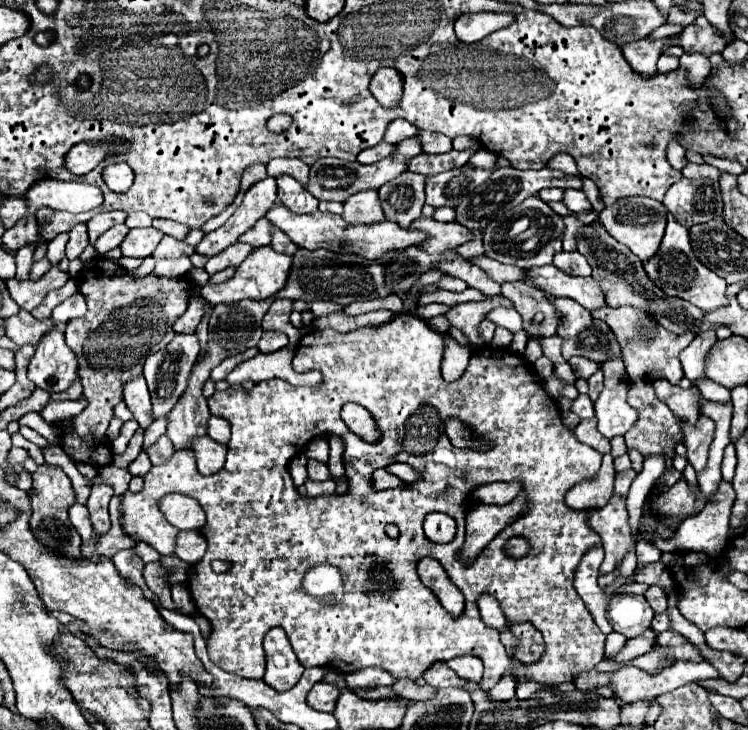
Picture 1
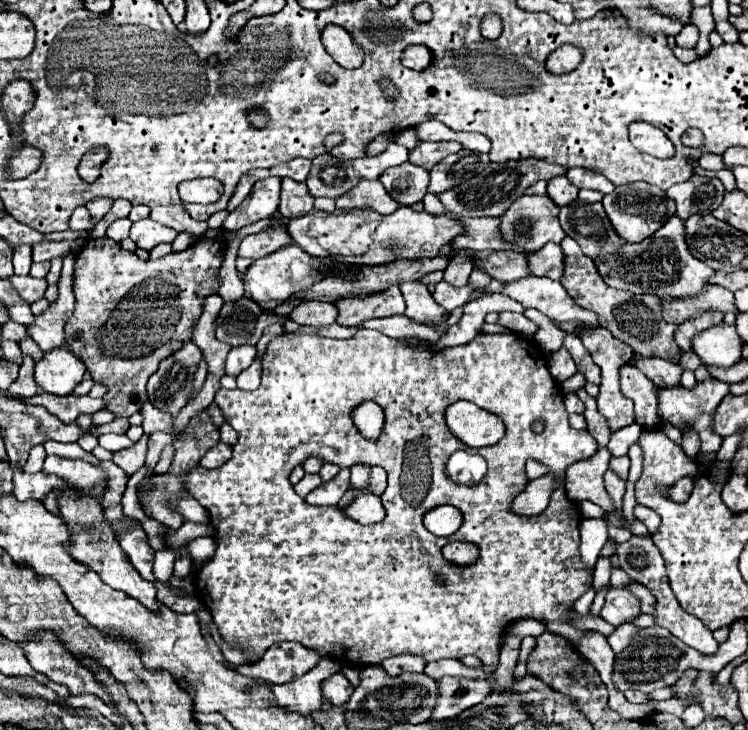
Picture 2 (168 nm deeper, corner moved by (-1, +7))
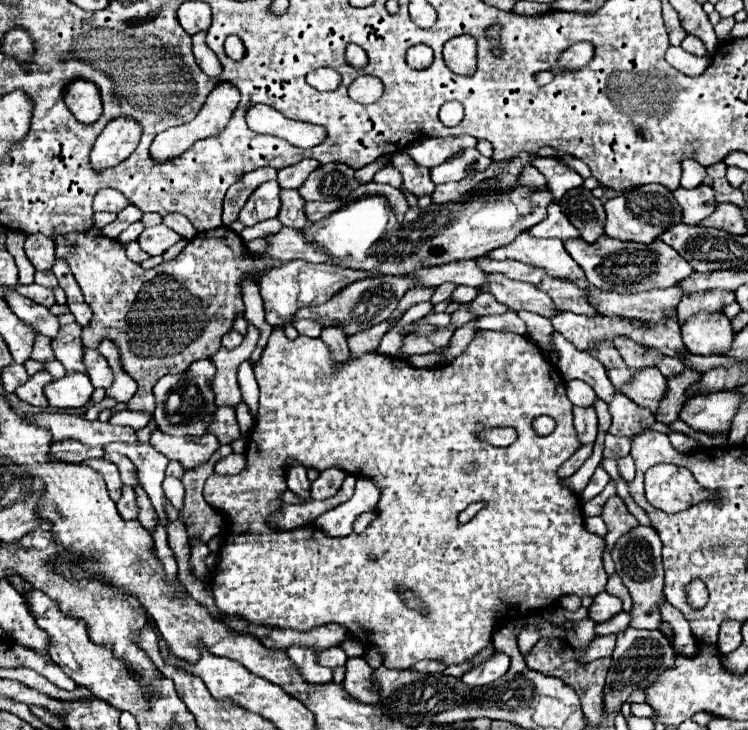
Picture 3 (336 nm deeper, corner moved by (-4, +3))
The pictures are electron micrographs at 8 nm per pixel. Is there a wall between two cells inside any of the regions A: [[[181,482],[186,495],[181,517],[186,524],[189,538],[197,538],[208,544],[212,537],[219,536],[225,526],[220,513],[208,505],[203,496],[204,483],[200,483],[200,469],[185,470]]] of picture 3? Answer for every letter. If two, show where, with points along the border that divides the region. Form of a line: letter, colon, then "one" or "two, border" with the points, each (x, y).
A: one

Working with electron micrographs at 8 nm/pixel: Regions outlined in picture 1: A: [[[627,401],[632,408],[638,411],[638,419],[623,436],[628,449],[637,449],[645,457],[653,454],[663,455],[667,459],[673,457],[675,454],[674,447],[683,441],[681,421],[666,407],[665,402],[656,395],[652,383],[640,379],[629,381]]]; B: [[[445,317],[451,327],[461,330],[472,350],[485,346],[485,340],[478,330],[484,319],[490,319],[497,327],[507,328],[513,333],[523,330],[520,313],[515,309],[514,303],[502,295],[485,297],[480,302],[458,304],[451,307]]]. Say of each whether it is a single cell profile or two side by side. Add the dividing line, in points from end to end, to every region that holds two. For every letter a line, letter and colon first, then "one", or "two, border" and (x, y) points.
A: one
B: two, border (513, 307), (498, 306), (487, 314), (487, 318)

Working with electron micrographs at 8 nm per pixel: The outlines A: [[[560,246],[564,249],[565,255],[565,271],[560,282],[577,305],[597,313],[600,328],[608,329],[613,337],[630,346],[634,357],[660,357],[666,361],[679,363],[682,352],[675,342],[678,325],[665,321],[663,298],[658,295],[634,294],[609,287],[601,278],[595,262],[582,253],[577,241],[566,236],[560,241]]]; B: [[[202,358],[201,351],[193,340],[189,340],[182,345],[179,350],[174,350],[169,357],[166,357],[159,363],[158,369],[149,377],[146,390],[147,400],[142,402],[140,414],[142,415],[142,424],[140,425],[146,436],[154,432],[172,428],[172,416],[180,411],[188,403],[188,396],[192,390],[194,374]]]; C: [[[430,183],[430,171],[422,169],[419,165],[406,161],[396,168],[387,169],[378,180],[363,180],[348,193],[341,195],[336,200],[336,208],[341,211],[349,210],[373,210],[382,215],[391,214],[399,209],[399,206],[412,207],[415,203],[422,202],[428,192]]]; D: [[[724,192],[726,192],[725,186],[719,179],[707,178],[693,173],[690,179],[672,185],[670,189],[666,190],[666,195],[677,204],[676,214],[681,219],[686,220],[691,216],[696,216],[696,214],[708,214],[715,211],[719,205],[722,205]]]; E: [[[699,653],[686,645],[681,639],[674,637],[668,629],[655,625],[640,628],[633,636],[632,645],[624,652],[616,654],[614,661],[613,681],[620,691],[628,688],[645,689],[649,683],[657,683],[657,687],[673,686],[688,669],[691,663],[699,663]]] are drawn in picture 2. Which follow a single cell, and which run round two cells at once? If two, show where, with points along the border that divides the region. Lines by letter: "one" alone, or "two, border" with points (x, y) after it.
A: one
B: two, border (147, 399), (159, 408), (171, 416)
C: two, border (378, 179), (384, 189), (400, 205)
D: one
E: one

